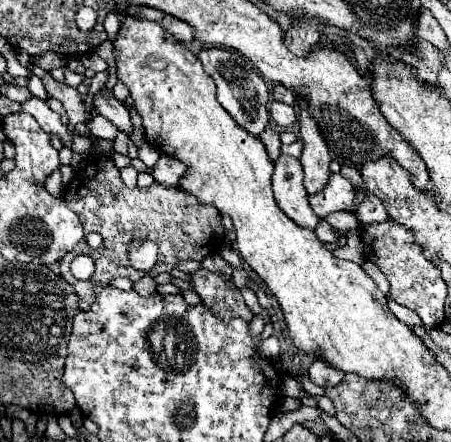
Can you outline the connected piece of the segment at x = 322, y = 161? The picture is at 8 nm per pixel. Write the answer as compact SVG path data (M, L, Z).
M299 99L299 105L301 105L299 139L305 143L305 149L303 149L303 155L299 157L299 161L305 171L305 189L309 195L315 195L321 189L325 189L325 185L327 185L327 179L331 175L331 171L329 171L331 155L329 155L329 149L327 149L323 137L319 135L317 123L307 113L305 101Z

